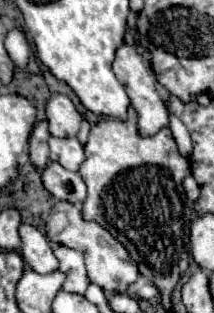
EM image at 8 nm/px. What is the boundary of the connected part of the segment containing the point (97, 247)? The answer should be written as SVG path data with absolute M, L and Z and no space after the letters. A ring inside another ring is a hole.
M58 202L54 206L54 210L64 212L68 224L52 236L52 242L58 242L62 246L68 246L72 250L78 250L84 254L86 260L86 274L88 280L96 286L100 286L104 292L126 292L130 284L134 284L138 280L138 266L134 266L134 262L130 262L130 254L128 250L106 230L102 228L98 222L86 222L80 214L80 208L68 204L68 202Z

